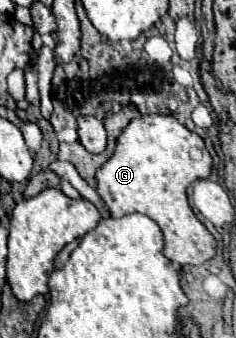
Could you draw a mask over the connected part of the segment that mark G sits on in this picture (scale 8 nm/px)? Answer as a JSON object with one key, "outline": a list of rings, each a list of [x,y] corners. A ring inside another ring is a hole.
{"outline":[[[143,115],[131,119],[129,125],[117,137],[113,155],[95,173],[97,181],[95,189],[99,197],[105,201],[111,217],[123,217],[127,213],[143,213],[149,219],[153,219],[163,231],[165,239],[163,255],[169,261],[179,265],[201,265],[215,255],[215,239],[191,211],[185,191],[189,183],[193,183],[199,177],[209,177],[209,173],[211,173],[211,155],[197,133],[189,131],[173,115]]]}

